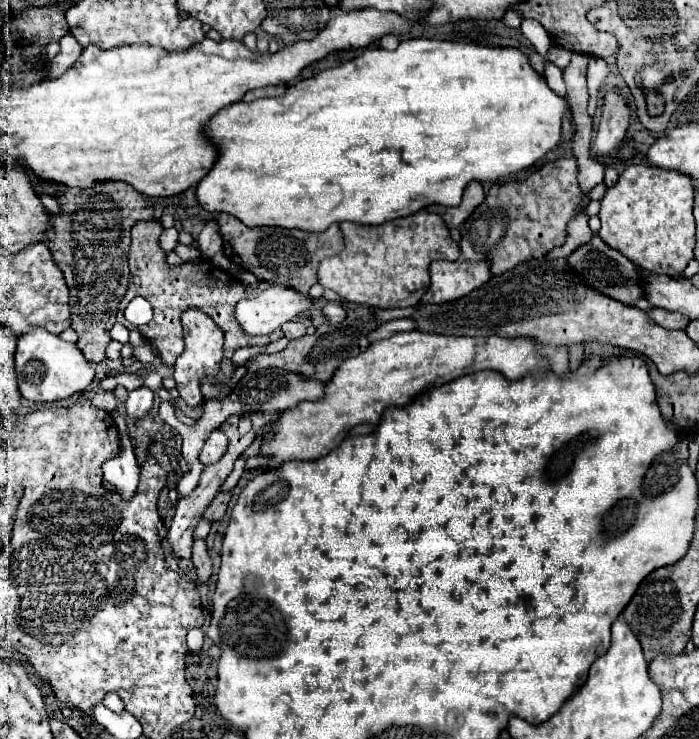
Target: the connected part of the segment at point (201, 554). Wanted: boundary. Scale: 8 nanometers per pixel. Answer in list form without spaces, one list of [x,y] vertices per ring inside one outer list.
[[[195,539],[193,541],[193,555],[191,555],[191,561],[197,569],[197,575],[201,581],[207,581],[213,573],[211,569],[211,559],[209,559],[209,553],[207,553],[207,543],[205,539]]]

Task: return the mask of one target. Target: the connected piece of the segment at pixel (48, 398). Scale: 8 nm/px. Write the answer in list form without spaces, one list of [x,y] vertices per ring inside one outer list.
[[[31,327],[31,331],[17,337],[17,351],[15,351],[15,375],[21,397],[33,403],[51,403],[73,393],[85,391],[95,377],[93,365],[83,357],[75,343],[65,343],[53,333],[45,329]]]

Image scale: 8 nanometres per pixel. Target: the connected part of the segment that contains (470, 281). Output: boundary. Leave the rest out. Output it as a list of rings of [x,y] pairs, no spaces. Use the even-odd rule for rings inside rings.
[[[433,261],[429,267],[431,285],[423,295],[421,303],[443,303],[465,297],[467,293],[479,289],[479,285],[487,283],[489,263],[485,261]]]

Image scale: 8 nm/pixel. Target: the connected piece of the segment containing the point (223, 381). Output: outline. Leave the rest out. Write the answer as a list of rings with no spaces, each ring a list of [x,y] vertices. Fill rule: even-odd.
[[[157,219],[153,221],[139,221],[133,225],[131,229],[131,251],[129,251],[129,269],[131,269],[131,283],[129,289],[121,301],[121,307],[117,311],[117,321],[129,329],[129,331],[139,331],[161,355],[163,363],[173,367],[177,355],[183,353],[183,325],[181,325],[181,313],[187,309],[201,309],[203,313],[209,313],[209,317],[221,327],[221,331],[225,333],[225,357],[223,357],[223,369],[221,375],[217,377],[217,381],[211,383],[203,383],[203,399],[211,401],[211,399],[223,399],[229,393],[225,391],[225,387],[229,385],[229,379],[235,373],[235,365],[233,365],[233,353],[241,347],[264,346],[276,341],[284,336],[281,329],[275,330],[269,335],[251,336],[243,333],[243,329],[239,327],[239,323],[233,317],[233,307],[237,301],[245,299],[245,285],[235,279],[233,275],[225,273],[223,269],[215,267],[209,261],[201,261],[201,263],[183,263],[181,267],[171,267],[165,261],[165,251],[159,247],[159,235],[161,235],[161,223]],[[141,295],[145,297],[151,305],[153,305],[153,319],[143,325],[143,327],[133,327],[129,321],[125,321],[124,312],[127,303],[135,297]]]

